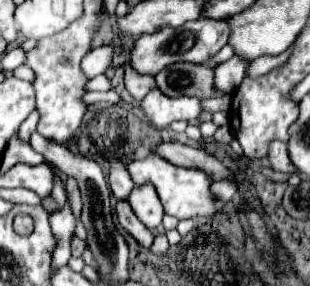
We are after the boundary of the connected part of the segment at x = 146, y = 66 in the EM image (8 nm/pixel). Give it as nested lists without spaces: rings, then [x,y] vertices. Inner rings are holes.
[[[199,18],[187,22],[177,28],[163,28],[155,34],[143,34],[129,52],[129,64],[139,74],[155,76],[163,66],[175,62],[193,62],[193,64],[207,64],[227,42],[229,42],[229,24],[227,20],[213,20],[213,18]]]

